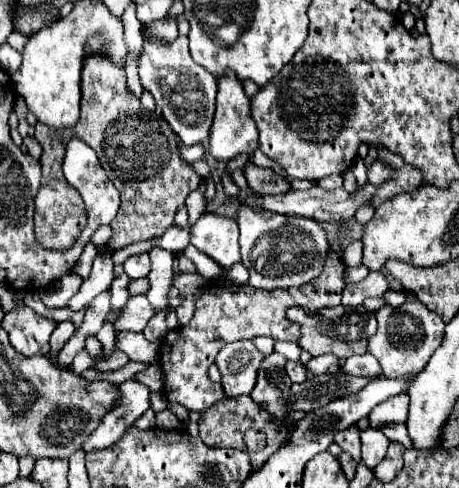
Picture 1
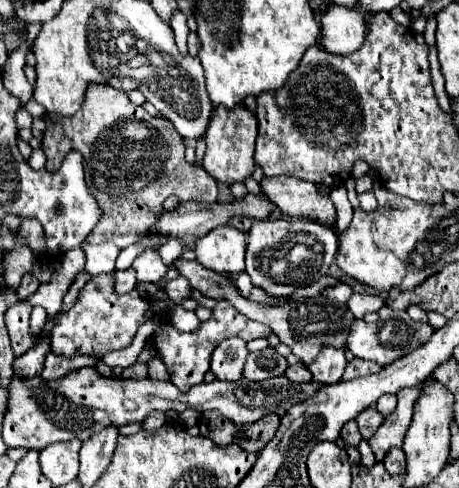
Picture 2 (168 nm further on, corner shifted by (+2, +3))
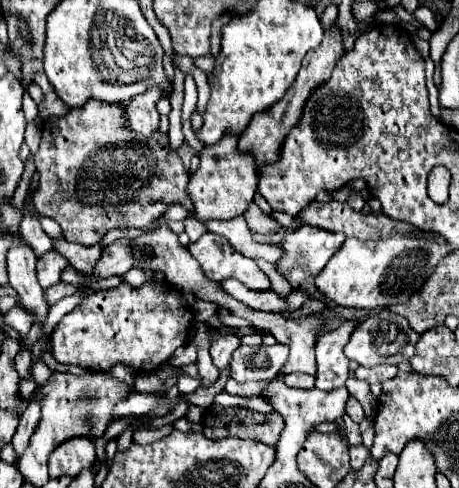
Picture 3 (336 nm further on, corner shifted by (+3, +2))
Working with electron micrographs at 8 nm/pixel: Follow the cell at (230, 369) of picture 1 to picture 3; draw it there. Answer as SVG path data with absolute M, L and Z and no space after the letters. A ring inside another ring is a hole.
M210 327L210 335L212 335L212 347L210 347L210 357L214 361L214 365L224 371L230 361L232 361L232 351L236 351L236 347L240 347L240 337L236 335L218 335L216 329Z

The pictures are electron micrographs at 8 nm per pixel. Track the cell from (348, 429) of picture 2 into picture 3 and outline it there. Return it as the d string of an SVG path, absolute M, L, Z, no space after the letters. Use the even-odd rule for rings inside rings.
M344 415L344 425L346 425L346 435L348 435L348 441L350 441L350 445L362 445L362 437L360 437L360 429L358 429L358 425L348 417L348 415Z

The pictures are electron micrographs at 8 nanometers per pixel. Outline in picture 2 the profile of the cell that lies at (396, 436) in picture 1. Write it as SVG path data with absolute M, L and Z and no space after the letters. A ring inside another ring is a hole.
M365 408L363 412L357 414L357 424L359 424L359 432L365 440L369 440L373 436L373 432L379 428L379 424L383 422L383 416L375 410L375 408Z

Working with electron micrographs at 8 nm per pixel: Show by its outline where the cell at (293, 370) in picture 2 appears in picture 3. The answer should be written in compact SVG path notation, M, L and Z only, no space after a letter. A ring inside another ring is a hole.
M290 373L290 375L284 377L284 383L288 383L288 387L312 389L314 387L314 377L306 375L306 373Z

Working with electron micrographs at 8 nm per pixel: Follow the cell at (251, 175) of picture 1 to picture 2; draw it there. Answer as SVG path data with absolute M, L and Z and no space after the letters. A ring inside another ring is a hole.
M275 176L263 178L261 188L267 198L291 218L309 218L331 228L337 224L337 212L331 198L321 194L311 182L289 176Z

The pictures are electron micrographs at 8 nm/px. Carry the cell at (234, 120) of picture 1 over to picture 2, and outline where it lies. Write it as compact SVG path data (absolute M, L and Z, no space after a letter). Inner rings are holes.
M237 106L237 110L217 110L217 118L211 118L207 126L207 150L201 160L201 166L207 170L211 178L215 178L215 182L227 186L235 182L245 182L255 170L255 138L257 118L245 106Z

